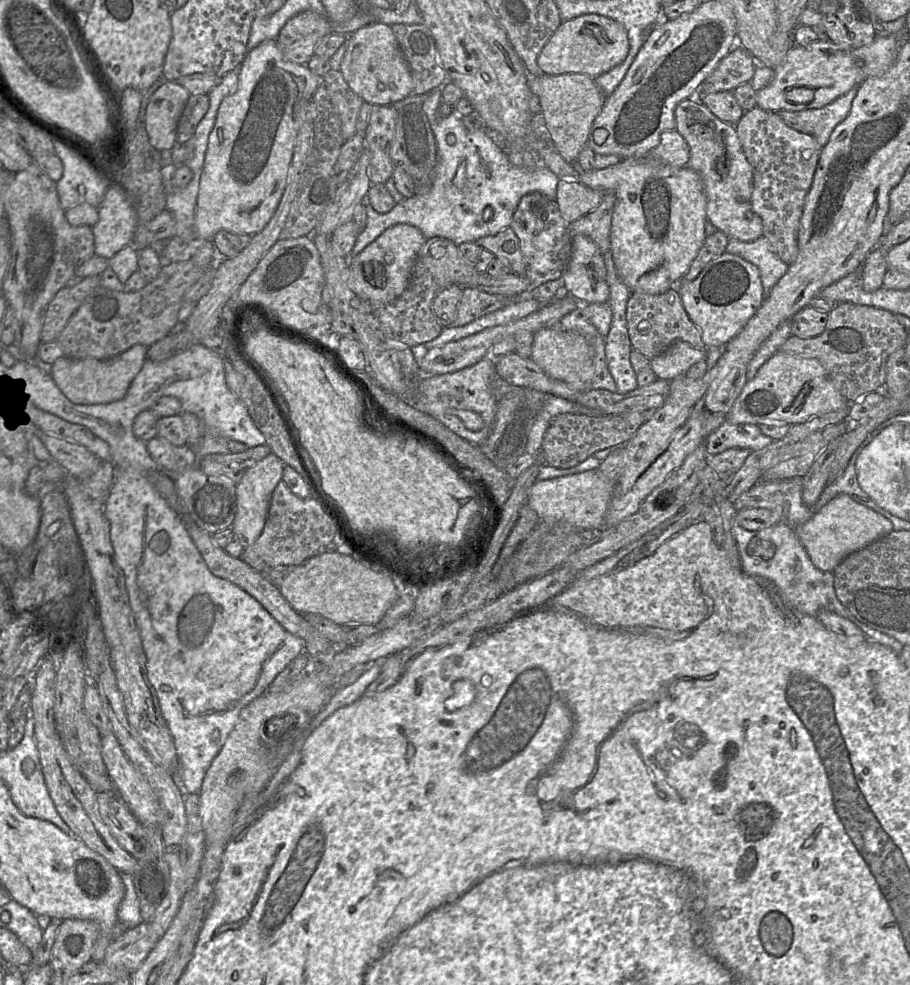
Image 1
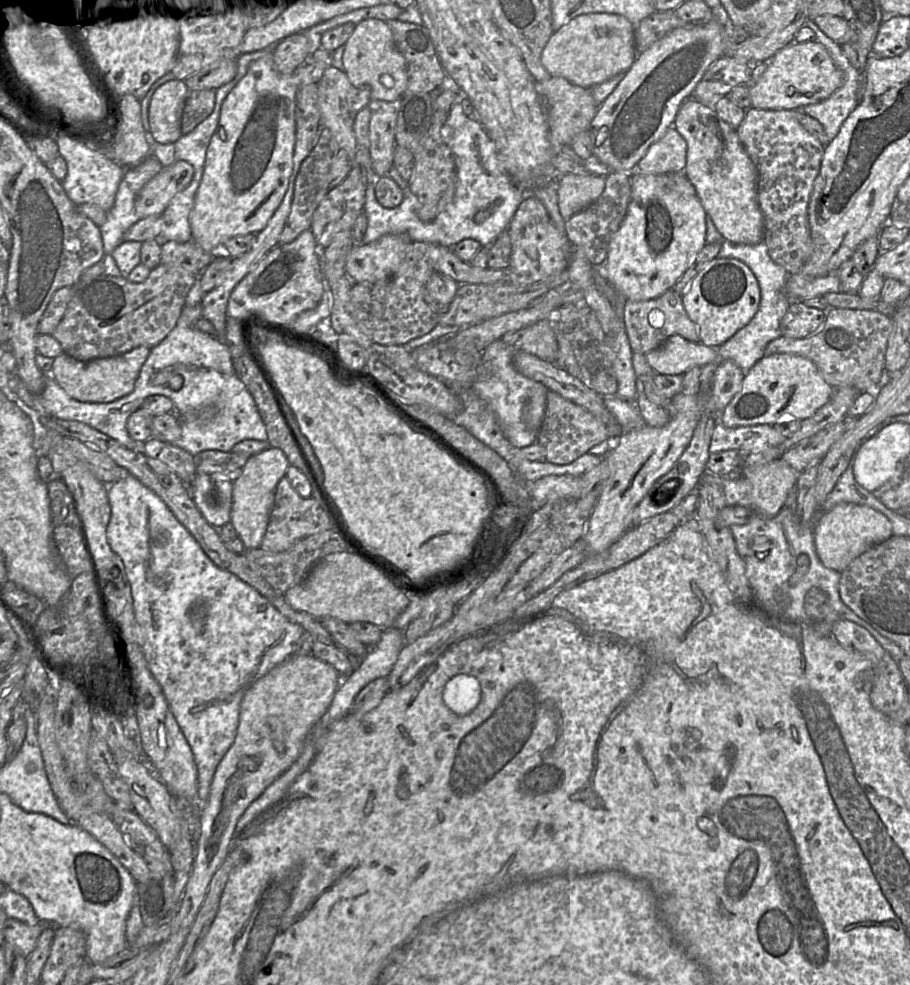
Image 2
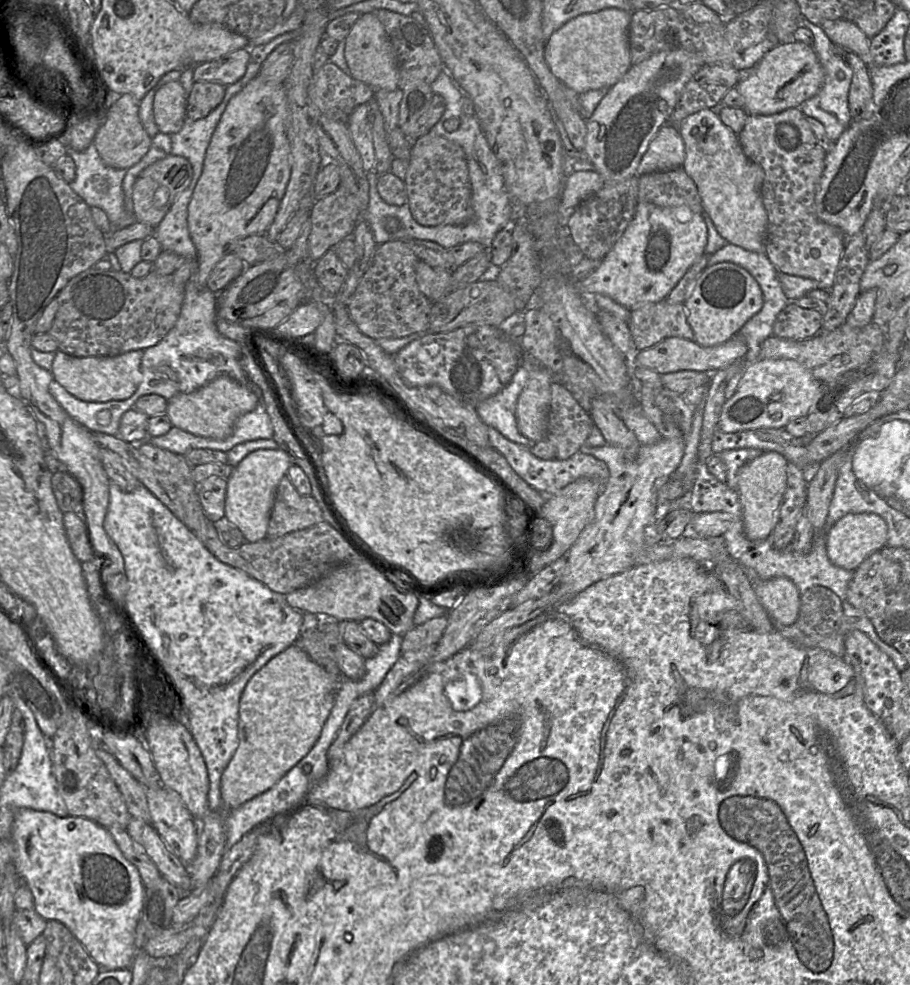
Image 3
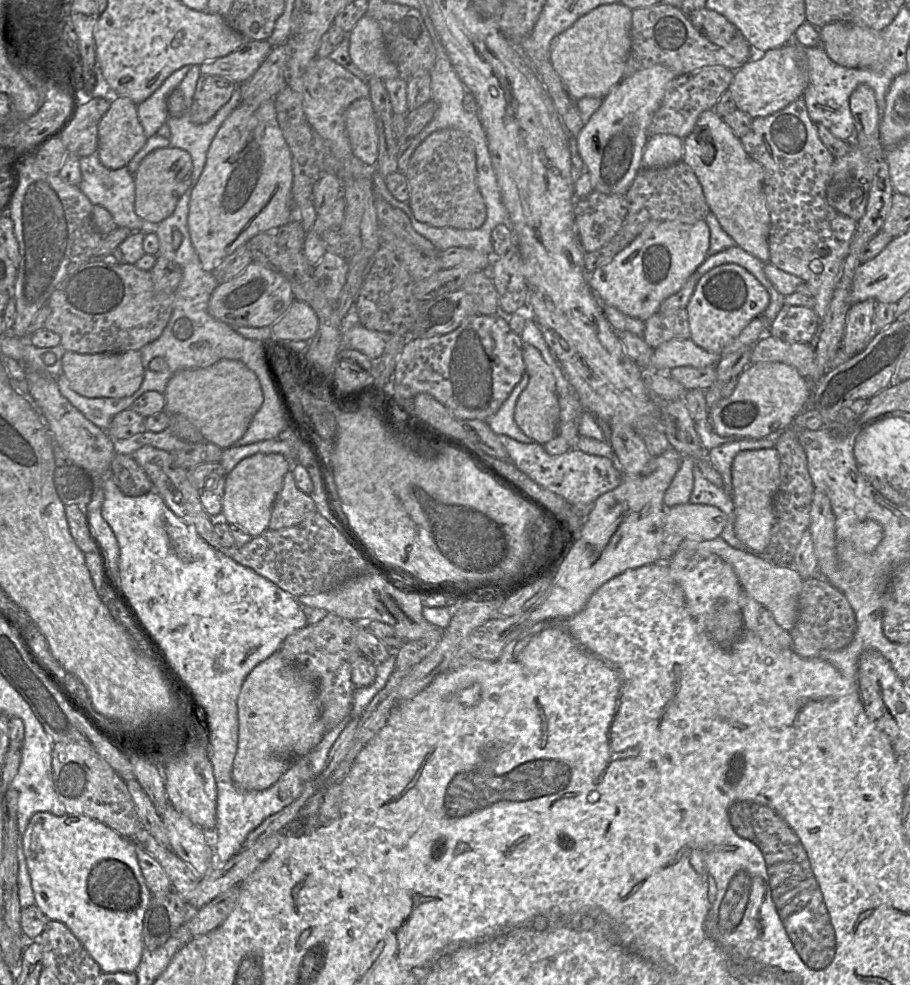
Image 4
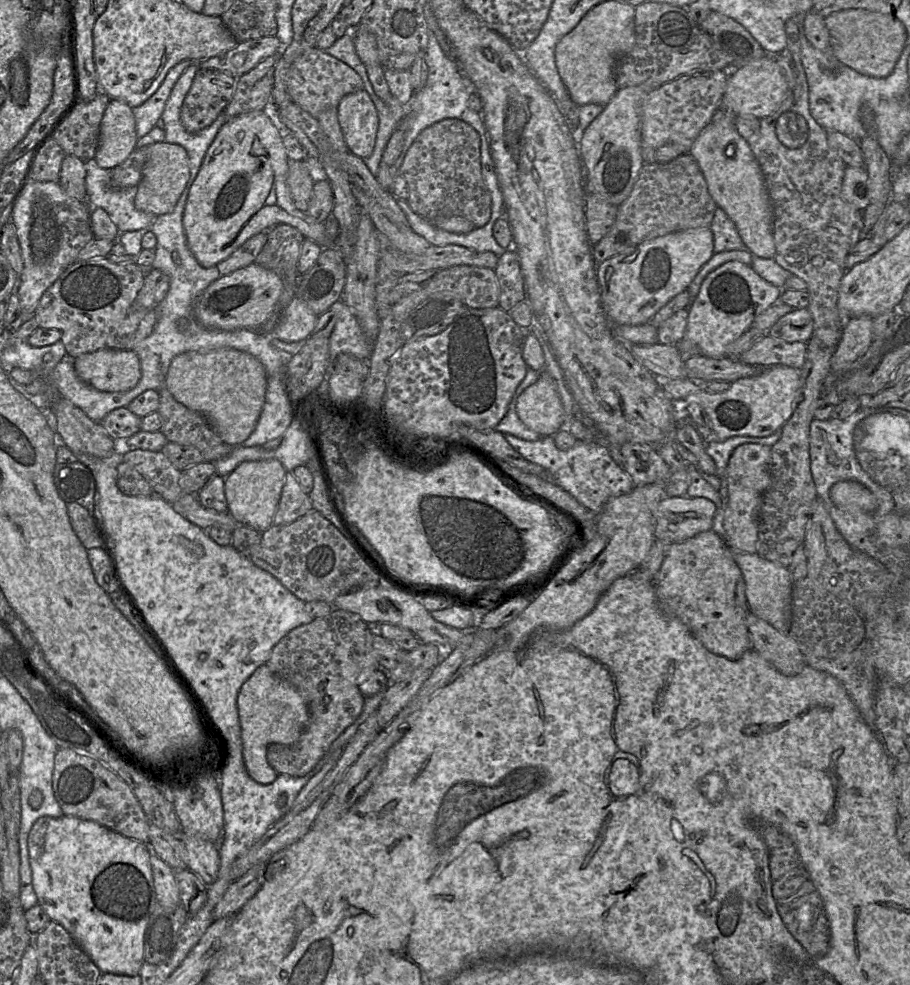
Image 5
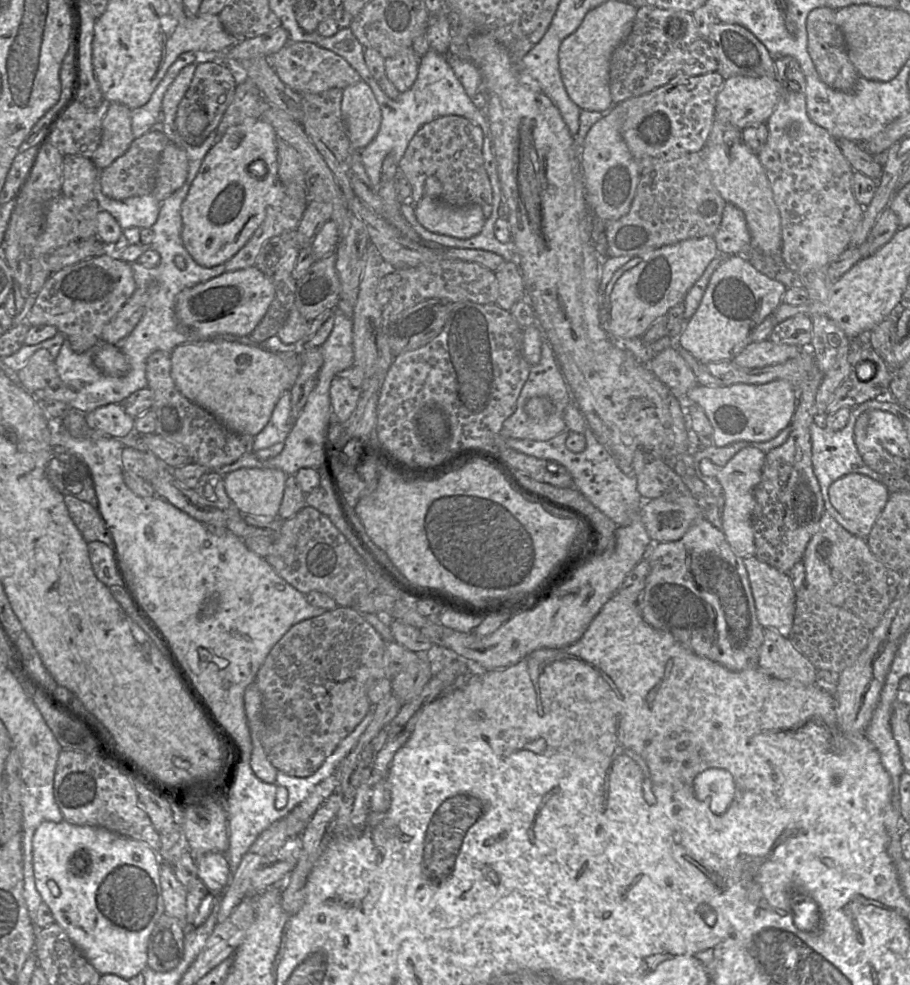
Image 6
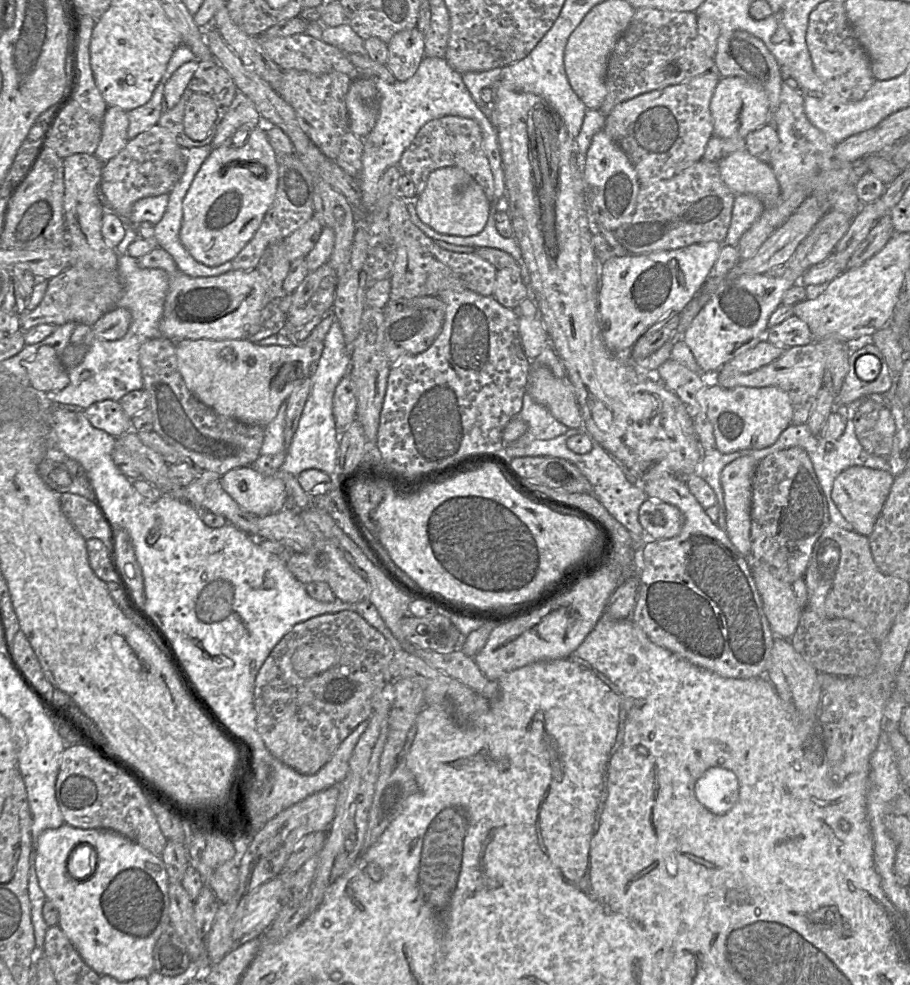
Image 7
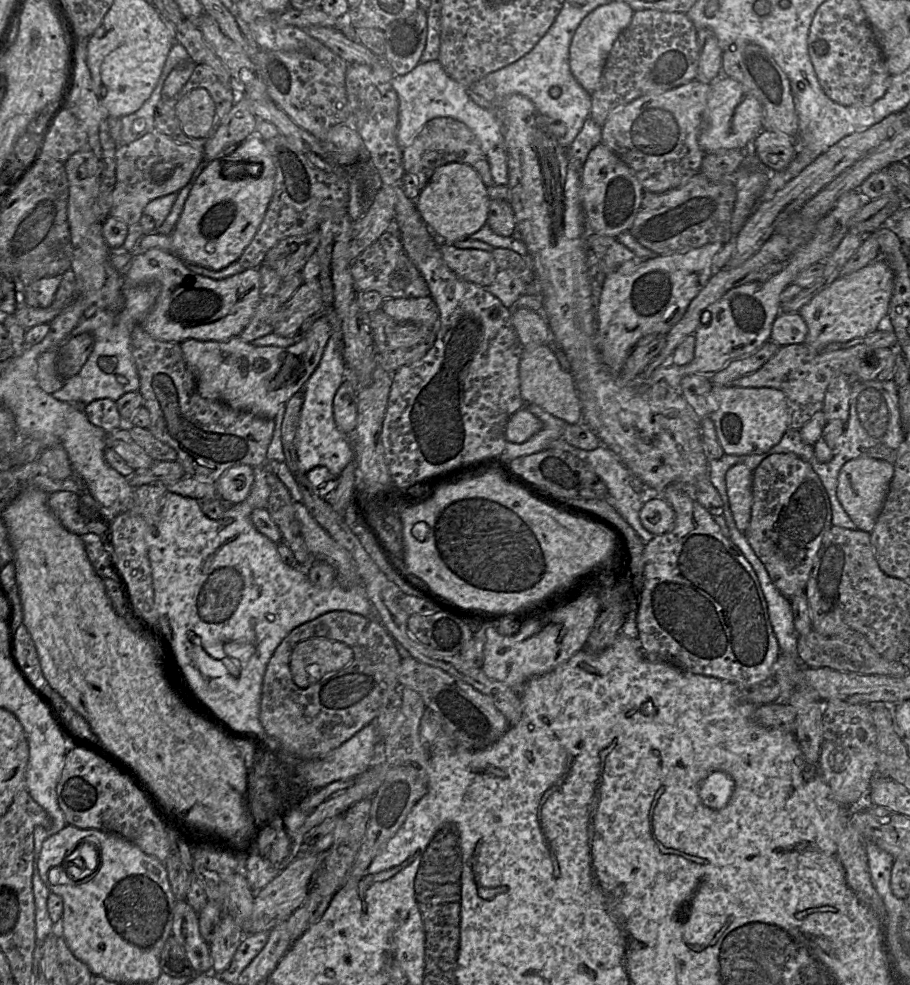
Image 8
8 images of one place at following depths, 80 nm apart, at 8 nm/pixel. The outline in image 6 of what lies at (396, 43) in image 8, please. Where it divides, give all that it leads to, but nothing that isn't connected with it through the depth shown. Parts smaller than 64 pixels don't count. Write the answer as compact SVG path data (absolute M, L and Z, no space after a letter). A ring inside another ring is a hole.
M408 47L394 57L385 59L385 74L396 89L403 93L414 84L419 64L420 58L412 47Z

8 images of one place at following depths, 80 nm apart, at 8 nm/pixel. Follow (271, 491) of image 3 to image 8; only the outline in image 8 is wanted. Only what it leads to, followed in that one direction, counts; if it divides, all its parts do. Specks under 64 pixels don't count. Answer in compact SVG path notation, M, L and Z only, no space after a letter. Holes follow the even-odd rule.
M238 465L224 471L215 484L219 497L229 505L245 500L253 481L253 467Z

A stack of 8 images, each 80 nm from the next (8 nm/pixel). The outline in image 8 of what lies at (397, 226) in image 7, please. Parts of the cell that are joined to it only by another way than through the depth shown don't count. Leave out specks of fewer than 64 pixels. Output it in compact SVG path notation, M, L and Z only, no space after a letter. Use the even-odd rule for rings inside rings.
M440 243L440 251L448 267L459 278L483 288L493 282L498 266L491 252L459 249L448 243Z

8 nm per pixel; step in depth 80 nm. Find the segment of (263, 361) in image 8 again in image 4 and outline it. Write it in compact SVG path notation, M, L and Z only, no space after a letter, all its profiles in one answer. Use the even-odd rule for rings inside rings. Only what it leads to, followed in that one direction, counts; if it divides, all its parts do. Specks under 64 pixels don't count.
M222 359L201 368L176 372L167 383L165 412L184 415L203 435L205 441L227 449L247 431L263 403L256 374L239 360Z

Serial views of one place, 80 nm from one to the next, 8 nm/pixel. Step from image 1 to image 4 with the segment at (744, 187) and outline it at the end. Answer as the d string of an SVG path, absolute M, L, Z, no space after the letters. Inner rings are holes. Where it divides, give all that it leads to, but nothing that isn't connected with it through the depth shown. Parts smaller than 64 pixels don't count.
M714 109L702 112L692 132L684 139L683 162L697 176L710 208L723 230L736 245L769 262L770 214L764 193L765 170L745 151L741 140Z

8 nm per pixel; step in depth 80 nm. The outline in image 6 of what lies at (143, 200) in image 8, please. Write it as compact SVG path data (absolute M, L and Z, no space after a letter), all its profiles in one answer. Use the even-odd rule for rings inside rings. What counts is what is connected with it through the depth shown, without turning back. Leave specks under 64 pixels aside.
M152 129L135 138L122 156L100 170L99 180L103 193L115 200L152 194L156 183L159 158L169 142L163 131Z

